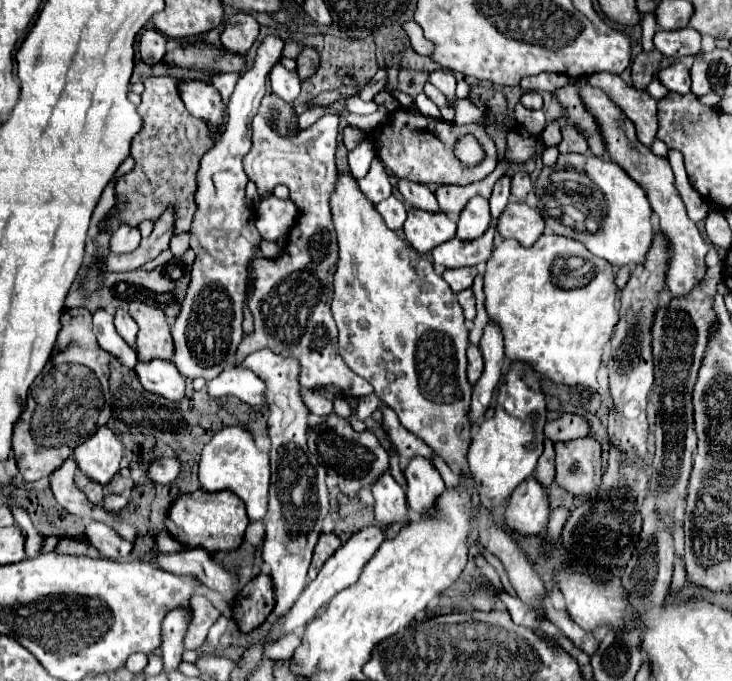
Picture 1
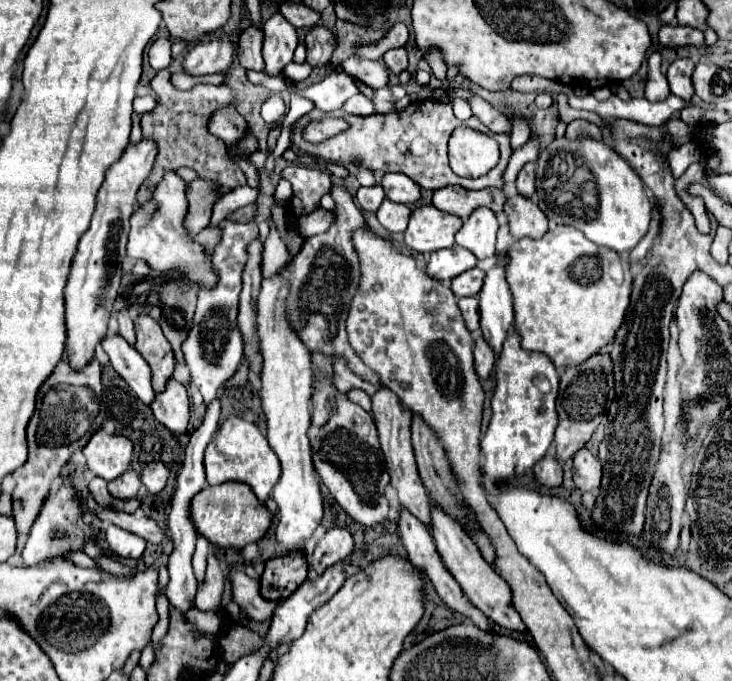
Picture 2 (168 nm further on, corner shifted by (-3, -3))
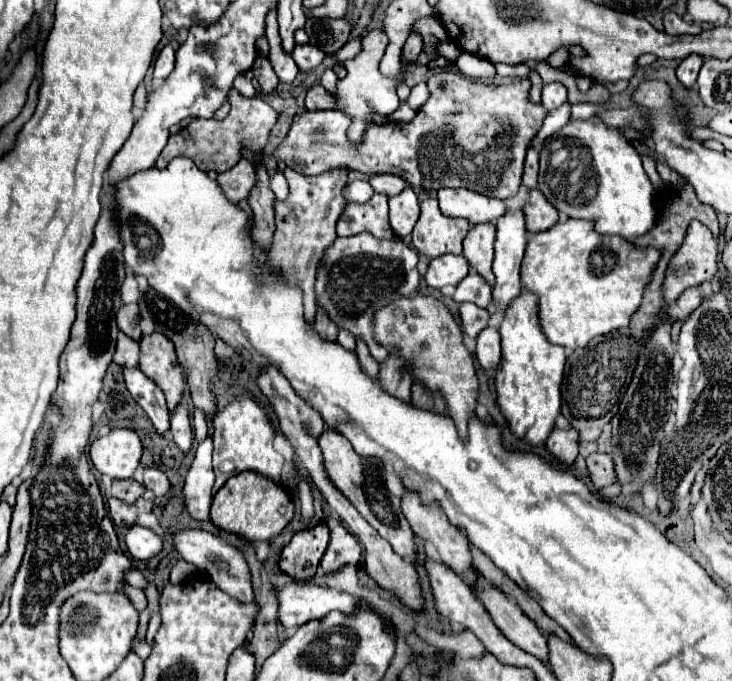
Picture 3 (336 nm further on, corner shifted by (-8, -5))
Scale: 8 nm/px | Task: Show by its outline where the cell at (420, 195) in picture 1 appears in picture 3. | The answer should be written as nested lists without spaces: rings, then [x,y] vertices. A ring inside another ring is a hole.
[[[386,173],[370,175],[368,183],[370,183],[370,187],[376,193],[382,193],[386,197],[394,197],[394,195],[398,195],[398,191],[402,191],[406,187],[406,181],[402,177],[398,177],[398,175],[386,175]]]

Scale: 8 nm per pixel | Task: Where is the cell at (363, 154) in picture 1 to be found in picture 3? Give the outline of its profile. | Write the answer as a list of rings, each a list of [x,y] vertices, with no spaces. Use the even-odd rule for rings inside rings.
[[[352,181],[352,183],[344,189],[344,195],[346,195],[348,201],[364,203],[364,201],[368,201],[368,199],[374,195],[374,191],[368,187],[366,181]]]

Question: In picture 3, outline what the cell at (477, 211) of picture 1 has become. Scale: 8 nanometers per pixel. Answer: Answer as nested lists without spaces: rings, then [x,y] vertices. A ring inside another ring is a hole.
[[[482,223],[476,225],[472,231],[468,231],[464,239],[466,259],[470,269],[482,275],[488,281],[488,285],[494,285],[494,273],[492,273],[494,235],[496,235],[496,227],[492,223]]]

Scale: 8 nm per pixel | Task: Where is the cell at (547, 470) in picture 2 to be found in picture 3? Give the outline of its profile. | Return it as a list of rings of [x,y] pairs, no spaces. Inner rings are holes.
[[[554,427],[550,437],[546,439],[546,447],[564,463],[574,463],[578,455],[578,431],[576,429],[558,429]]]

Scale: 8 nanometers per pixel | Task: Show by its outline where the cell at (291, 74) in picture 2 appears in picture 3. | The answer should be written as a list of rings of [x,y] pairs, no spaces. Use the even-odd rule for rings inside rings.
[[[306,43],[306,45],[296,45],[292,51],[292,57],[294,57],[300,71],[310,71],[322,63],[326,53],[318,51],[318,47]]]

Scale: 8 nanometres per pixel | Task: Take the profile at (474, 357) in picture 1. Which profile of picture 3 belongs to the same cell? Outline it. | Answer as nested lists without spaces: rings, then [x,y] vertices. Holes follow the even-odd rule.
[[[486,327],[476,337],[476,359],[486,369],[492,371],[500,363],[500,333],[494,327]]]

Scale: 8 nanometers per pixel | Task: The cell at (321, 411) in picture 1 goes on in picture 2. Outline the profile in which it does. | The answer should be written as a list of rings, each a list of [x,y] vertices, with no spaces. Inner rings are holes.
[[[351,389],[351,391],[347,393],[347,397],[349,397],[353,403],[361,405],[367,413],[371,413],[371,397],[369,397],[365,391],[361,391],[361,389]]]

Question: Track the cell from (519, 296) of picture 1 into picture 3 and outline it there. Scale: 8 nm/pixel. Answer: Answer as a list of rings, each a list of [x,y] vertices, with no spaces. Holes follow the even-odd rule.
[[[538,189],[530,191],[524,213],[526,227],[534,235],[530,235],[520,277],[522,285],[540,297],[538,315],[548,341],[578,349],[586,347],[596,335],[628,325],[642,303],[644,289],[652,281],[662,251],[626,243],[618,235],[602,237],[594,231],[594,223],[586,223],[586,219],[558,221],[556,207]]]

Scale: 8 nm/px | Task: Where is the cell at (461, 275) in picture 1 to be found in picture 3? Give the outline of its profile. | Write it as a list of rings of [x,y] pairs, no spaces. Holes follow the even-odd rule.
[[[468,273],[456,287],[456,293],[452,297],[456,303],[474,303],[482,309],[488,309],[492,303],[492,289],[490,285],[478,275],[478,273]]]

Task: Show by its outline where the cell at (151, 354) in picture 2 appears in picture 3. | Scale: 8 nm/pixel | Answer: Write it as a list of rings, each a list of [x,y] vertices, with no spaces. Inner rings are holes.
[[[162,333],[144,335],[140,339],[140,371],[152,379],[166,395],[168,409],[174,411],[184,395],[184,369],[180,367],[174,345]]]

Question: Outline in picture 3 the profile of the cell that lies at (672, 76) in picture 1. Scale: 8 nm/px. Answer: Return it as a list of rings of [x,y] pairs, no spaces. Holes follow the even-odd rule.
[[[690,55],[686,57],[678,67],[676,67],[676,75],[678,75],[678,81],[684,85],[684,87],[692,87],[696,83],[696,77],[698,77],[698,71],[702,67],[702,57],[700,55]]]

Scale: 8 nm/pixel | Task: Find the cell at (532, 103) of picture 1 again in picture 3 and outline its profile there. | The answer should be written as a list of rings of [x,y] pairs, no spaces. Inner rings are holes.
[[[548,83],[542,89],[542,105],[550,111],[560,107],[562,103],[566,103],[568,95],[566,95],[566,87],[562,83]]]

